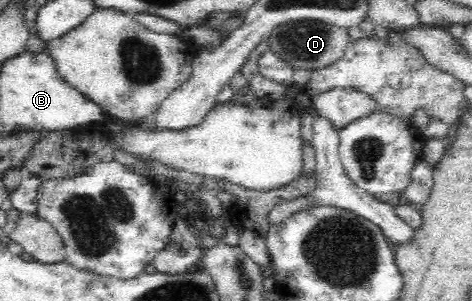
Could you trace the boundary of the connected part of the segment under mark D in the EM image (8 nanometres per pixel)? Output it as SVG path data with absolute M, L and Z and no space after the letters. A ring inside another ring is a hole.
M319 20L289 21L275 27L268 36L270 49L294 69L309 71L325 68L343 58L347 45L352 41L349 29Z

